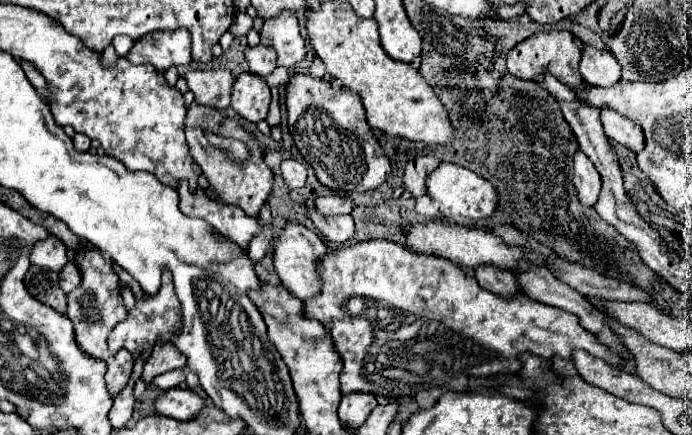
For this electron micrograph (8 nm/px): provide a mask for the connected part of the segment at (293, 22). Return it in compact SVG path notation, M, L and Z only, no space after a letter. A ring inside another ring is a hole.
M282 12L270 20L264 20L260 30L262 44L272 46L278 52L278 66L294 70L306 56L306 42L298 28L298 18L292 12Z

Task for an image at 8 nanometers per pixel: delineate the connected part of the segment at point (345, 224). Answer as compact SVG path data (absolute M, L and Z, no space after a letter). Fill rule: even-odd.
M308 198L306 202L308 218L314 222L314 226L332 242L346 242L354 236L354 220L352 216L322 216L314 208L314 198Z

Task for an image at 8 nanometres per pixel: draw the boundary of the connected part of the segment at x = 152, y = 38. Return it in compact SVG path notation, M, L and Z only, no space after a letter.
M186 30L150 32L134 42L126 58L132 64L154 64L162 74L170 66L188 66L192 62L190 34Z

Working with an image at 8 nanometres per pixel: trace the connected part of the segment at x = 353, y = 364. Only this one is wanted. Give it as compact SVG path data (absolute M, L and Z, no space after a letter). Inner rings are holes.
M366 240L328 252L322 256L322 260L318 260L318 278L322 278L322 292L310 300L304 300L304 316L322 322L332 336L336 352L344 362L340 372L342 394L368 392L396 400L422 390L450 388L458 378L508 372L514 374L520 370L518 354L522 352L532 352L542 358L552 358L554 354L570 358L572 350L580 348L612 366L622 366L620 356L598 344L596 336L578 324L578 316L530 300L524 294L514 296L512 300L496 296L480 288L476 278L456 264L436 256L412 254L406 246L390 240ZM354 296L364 300L364 312L360 316L352 316L344 308Z

